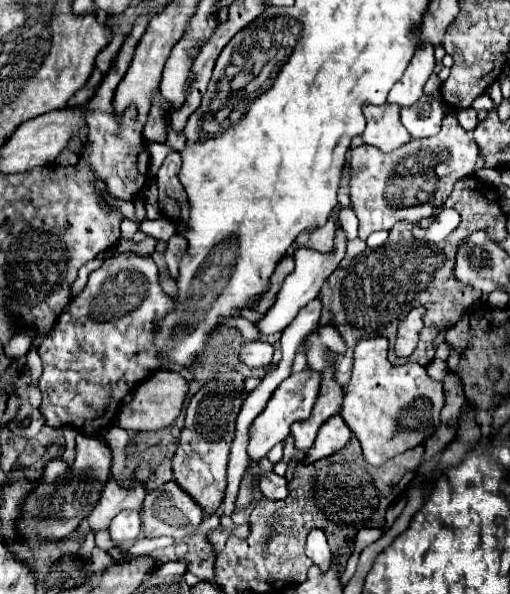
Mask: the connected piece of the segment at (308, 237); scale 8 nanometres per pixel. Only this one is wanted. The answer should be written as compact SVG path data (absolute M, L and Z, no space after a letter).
M329 219L329 221L327 221L323 227L319 227L317 231L299 235L297 243L299 243L301 247L313 249L313 251L331 251L335 229L337 229L337 227L335 227L335 221L333 221L333 219Z

